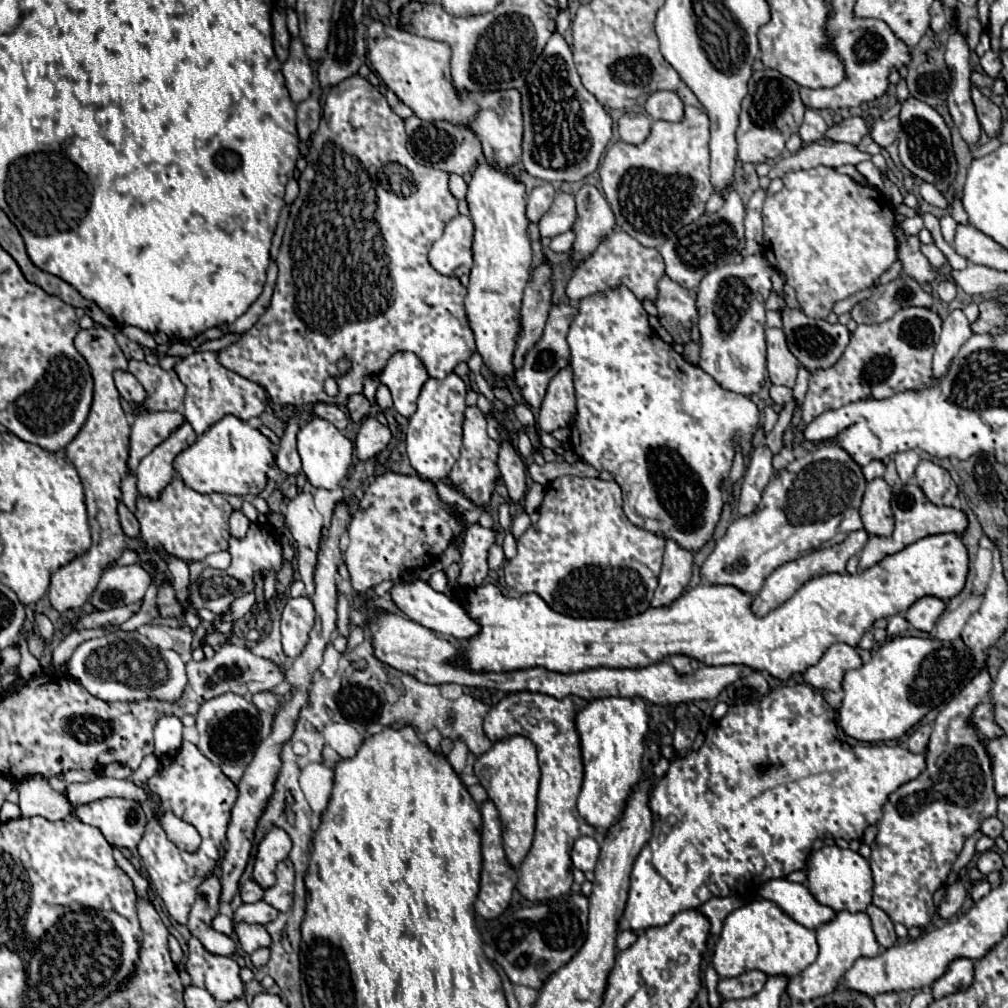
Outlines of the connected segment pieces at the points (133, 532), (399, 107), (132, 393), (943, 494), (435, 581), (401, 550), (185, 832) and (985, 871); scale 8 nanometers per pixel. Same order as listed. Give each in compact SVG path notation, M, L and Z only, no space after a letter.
M121 503L119 505L119 519L121 519L121 527L123 527L123 533L127 537L133 537L133 539L139 539L139 521L135 519L135 515Z
M387 89L385 97L387 97L387 101L389 101L391 109L393 109L401 119L407 119L407 117L411 117L411 115L413 115L413 111L411 111L403 101L399 101L399 99L397 99L397 95L395 95L393 91L389 91L389 89Z
M117 369L117 371L113 371L113 379L115 379L117 391L121 393L121 397L125 401L129 401L129 403L141 403L147 397L147 393L143 391L143 385L129 371Z
M921 461L915 471L919 487L935 505L951 505L959 493L949 471L933 461Z
M435 571L431 577L429 577L429 585L435 591L443 593L447 587L447 573L445 571Z
M383 473L379 475L363 493L359 501L359 509L351 515L347 533L349 533L349 545L345 549L345 563L351 573L353 589L363 593L365 589L371 589L373 585L379 585L381 581L395 581L403 573L419 571L425 567L431 567L439 555L447 549L449 543L453 543L457 537L461 537L463 525L453 515L451 507L445 503L439 503L439 497L435 495L433 483L423 483L417 475L401 475L401 473Z
M163 815L161 817L163 829L167 831L167 837L183 851L197 851L199 847L199 833L181 819L175 819L175 815Z
M985 851L977 859L977 869L981 871L983 877L987 877L991 871L999 871L1001 867L1003 867L1003 863L1001 863L1001 857L997 851Z

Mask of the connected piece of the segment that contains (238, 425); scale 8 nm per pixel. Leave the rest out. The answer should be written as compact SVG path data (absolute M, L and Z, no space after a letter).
M225 415L175 459L177 473L191 489L223 495L259 495L267 485L267 469L273 465L271 441L235 415Z

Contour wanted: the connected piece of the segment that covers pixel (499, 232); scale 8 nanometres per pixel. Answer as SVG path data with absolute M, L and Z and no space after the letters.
M483 159L473 171L467 191L471 219L475 223L475 241L465 311L475 333L477 351L495 381L515 373L513 353L515 339L521 331L521 299L533 261L523 191L523 183L515 181L505 171L495 171Z

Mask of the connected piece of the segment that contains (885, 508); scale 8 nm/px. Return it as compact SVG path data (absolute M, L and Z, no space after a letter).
M873 479L867 483L863 503L859 509L863 529L869 535L879 535L879 537L889 537L893 533L893 513L889 507L891 499L891 487L883 479Z

